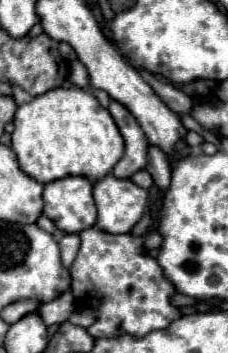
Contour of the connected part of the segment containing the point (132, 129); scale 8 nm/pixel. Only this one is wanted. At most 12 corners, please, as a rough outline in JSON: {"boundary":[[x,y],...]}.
{"boundary":[[111,99],[125,155],[115,177],[131,177],[147,165],[147,139],[135,117]]}

